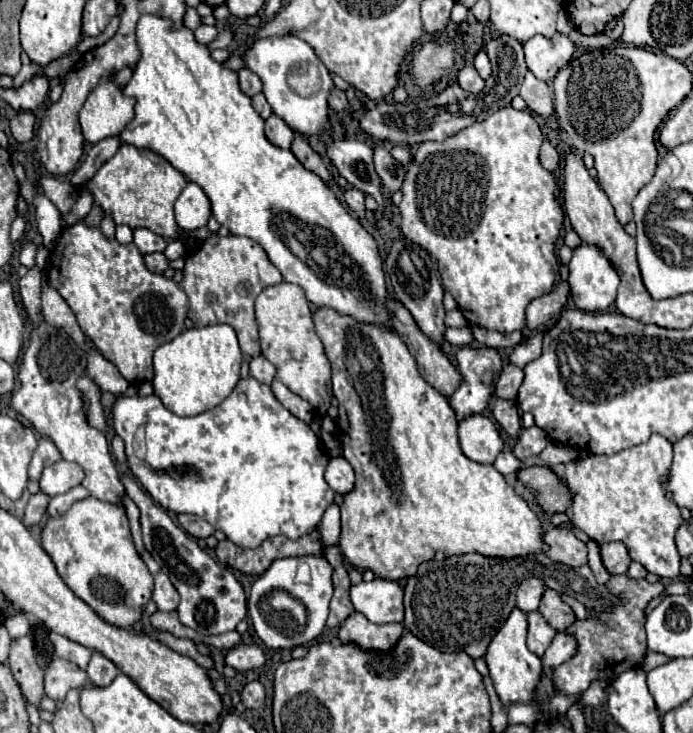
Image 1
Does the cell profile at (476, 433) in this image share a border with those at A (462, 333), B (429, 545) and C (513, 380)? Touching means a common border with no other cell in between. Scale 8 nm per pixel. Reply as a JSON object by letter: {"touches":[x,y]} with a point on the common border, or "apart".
{"A":"apart","B":{"touches":[464,453]},"C":"apart"}

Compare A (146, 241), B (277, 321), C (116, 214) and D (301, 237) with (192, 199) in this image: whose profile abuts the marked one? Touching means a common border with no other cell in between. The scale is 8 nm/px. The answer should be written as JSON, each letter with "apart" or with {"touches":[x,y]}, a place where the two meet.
{"A":"apart","B":"apart","C":{"touches":[173,207]},"D":{"touches":[204,194]}}

